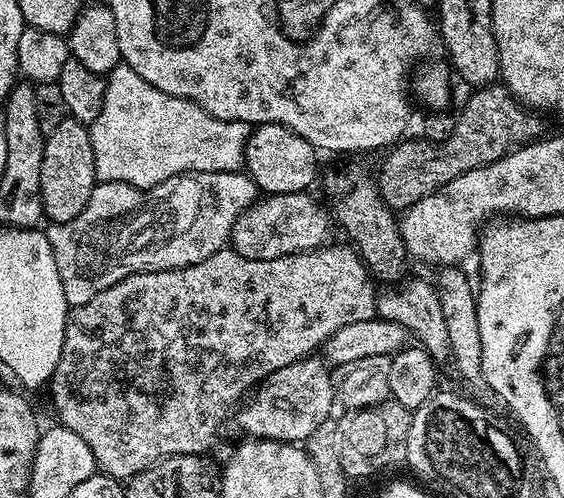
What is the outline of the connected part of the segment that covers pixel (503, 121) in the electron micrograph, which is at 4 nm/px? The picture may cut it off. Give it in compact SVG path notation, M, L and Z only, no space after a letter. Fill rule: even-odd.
M484 85L471 93L474 94L463 107L462 114L457 114L454 133L447 141L439 143L425 139L403 139L385 154L387 157L376 172L376 180L380 195L388 208L395 211L411 209L413 205L420 203L420 199L444 187L444 183L452 183L456 175L464 175L464 171L496 163L519 143L529 142L541 134L538 133L542 129L541 123L537 121L539 118L524 111L505 85Z

